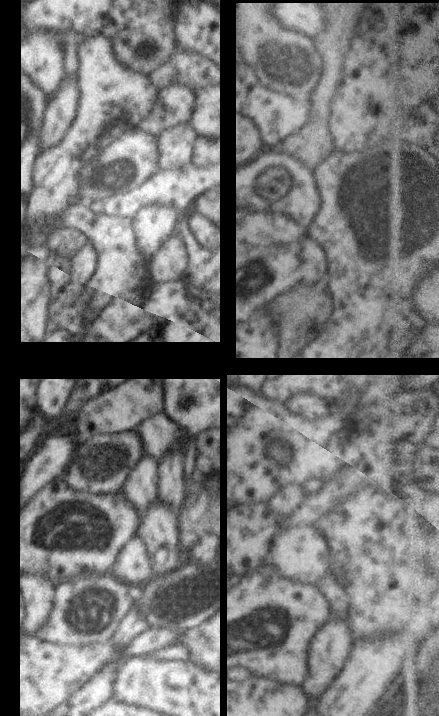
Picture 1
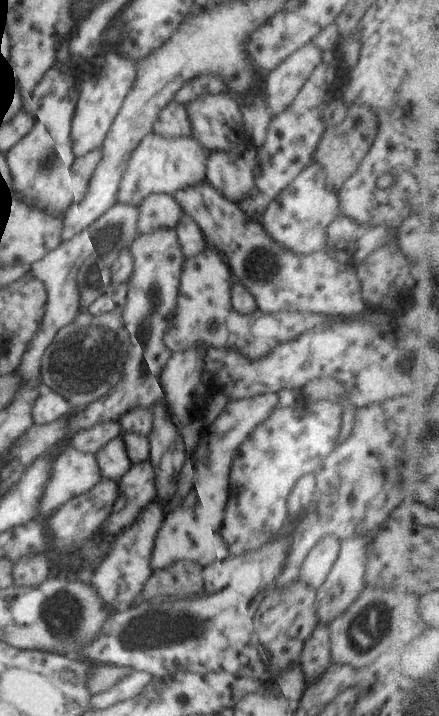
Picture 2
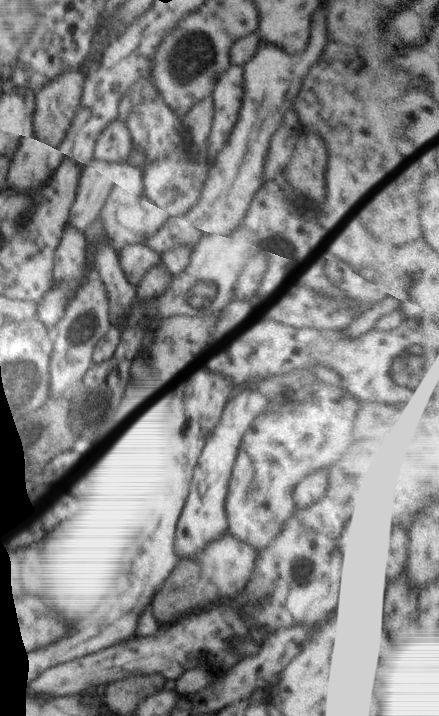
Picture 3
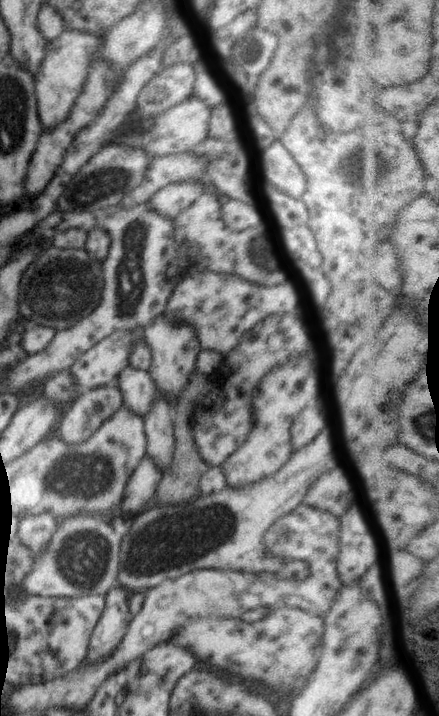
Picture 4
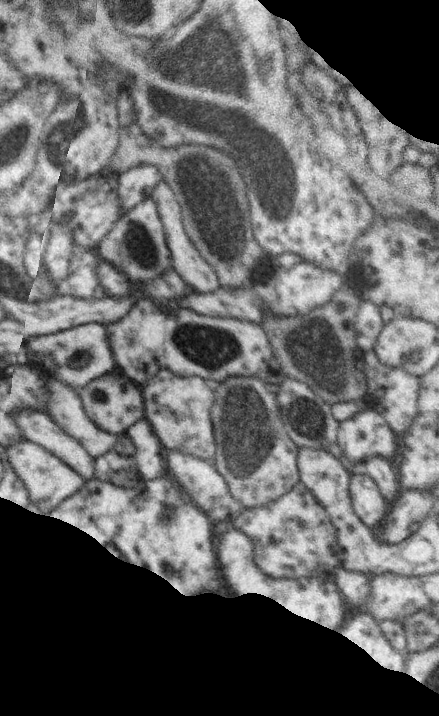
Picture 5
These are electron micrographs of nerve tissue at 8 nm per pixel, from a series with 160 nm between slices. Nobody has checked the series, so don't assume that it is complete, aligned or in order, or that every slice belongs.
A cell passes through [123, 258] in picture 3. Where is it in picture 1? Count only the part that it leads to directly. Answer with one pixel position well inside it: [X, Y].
[275, 182]

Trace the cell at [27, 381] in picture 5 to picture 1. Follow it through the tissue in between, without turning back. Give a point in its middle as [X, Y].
[41, 56]

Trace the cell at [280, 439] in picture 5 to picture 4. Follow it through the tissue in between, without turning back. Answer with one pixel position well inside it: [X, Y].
[91, 410]

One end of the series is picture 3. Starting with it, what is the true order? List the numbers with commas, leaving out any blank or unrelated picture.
3, 2, 4, 1, 5

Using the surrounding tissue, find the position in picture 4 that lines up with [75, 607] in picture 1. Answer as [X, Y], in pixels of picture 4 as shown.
[81, 559]

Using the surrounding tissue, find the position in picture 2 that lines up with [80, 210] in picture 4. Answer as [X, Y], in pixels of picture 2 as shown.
[106, 257]

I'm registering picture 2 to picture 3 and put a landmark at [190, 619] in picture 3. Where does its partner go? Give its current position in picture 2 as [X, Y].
[170, 615]

